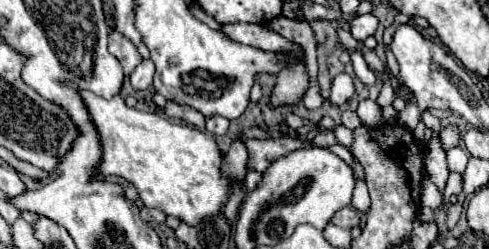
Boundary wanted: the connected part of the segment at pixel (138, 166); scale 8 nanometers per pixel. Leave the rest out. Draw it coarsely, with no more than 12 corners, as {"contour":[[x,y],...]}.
{"contour":[[78,90],[96,174],[190,226],[230,180],[212,134]]}

